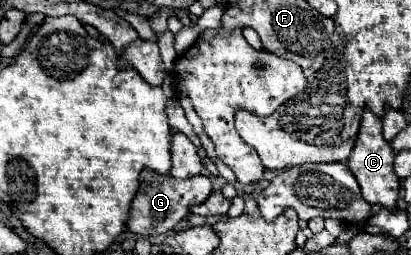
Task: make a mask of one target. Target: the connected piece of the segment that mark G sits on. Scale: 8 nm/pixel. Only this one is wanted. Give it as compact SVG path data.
M146 170L142 174L144 178L150 178L148 182L142 184L142 190L136 194L134 202L132 202L132 210L130 210L130 218L128 218L128 230L142 234L142 236L156 236L156 234L166 234L168 230L172 230L180 220L184 220L190 212L192 204L200 204L204 202L210 192L212 192L212 182L206 176L192 176L188 180L178 180L172 176L166 176L168 180L156 180L162 176L152 174L150 170Z

